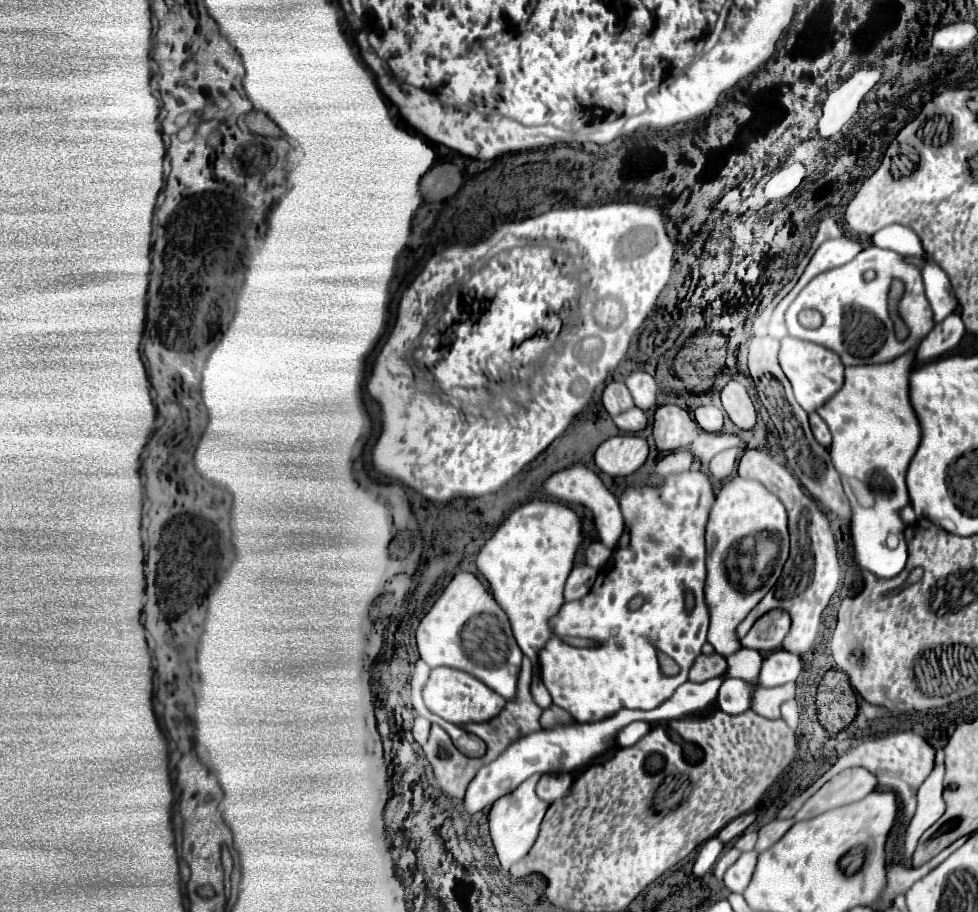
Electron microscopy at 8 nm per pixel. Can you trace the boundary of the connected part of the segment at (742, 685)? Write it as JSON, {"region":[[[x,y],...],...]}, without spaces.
{"region":[[[726,679],[718,693],[718,707],[728,715],[740,715],[752,707],[754,685],[744,679]]]}

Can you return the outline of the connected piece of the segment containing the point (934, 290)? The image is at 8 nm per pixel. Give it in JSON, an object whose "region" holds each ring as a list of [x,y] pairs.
{"region":[[[926,261],[922,277],[926,287],[926,297],[934,313],[934,321],[946,319],[956,309],[956,297],[946,273],[934,261]]]}

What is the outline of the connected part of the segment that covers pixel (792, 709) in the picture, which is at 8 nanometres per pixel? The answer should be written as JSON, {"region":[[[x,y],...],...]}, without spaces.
{"region":[[[794,699],[784,701],[784,703],[780,705],[780,711],[782,711],[782,719],[784,719],[792,729],[796,729],[796,725],[798,725],[798,705],[796,705],[796,701],[794,701]]]}

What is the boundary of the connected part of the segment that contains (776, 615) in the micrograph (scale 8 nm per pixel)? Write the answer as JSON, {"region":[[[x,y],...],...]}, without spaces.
{"region":[[[784,609],[768,611],[752,625],[746,637],[742,637],[742,647],[756,649],[762,653],[776,651],[782,647],[782,641],[790,631],[790,625],[790,615]]]}

